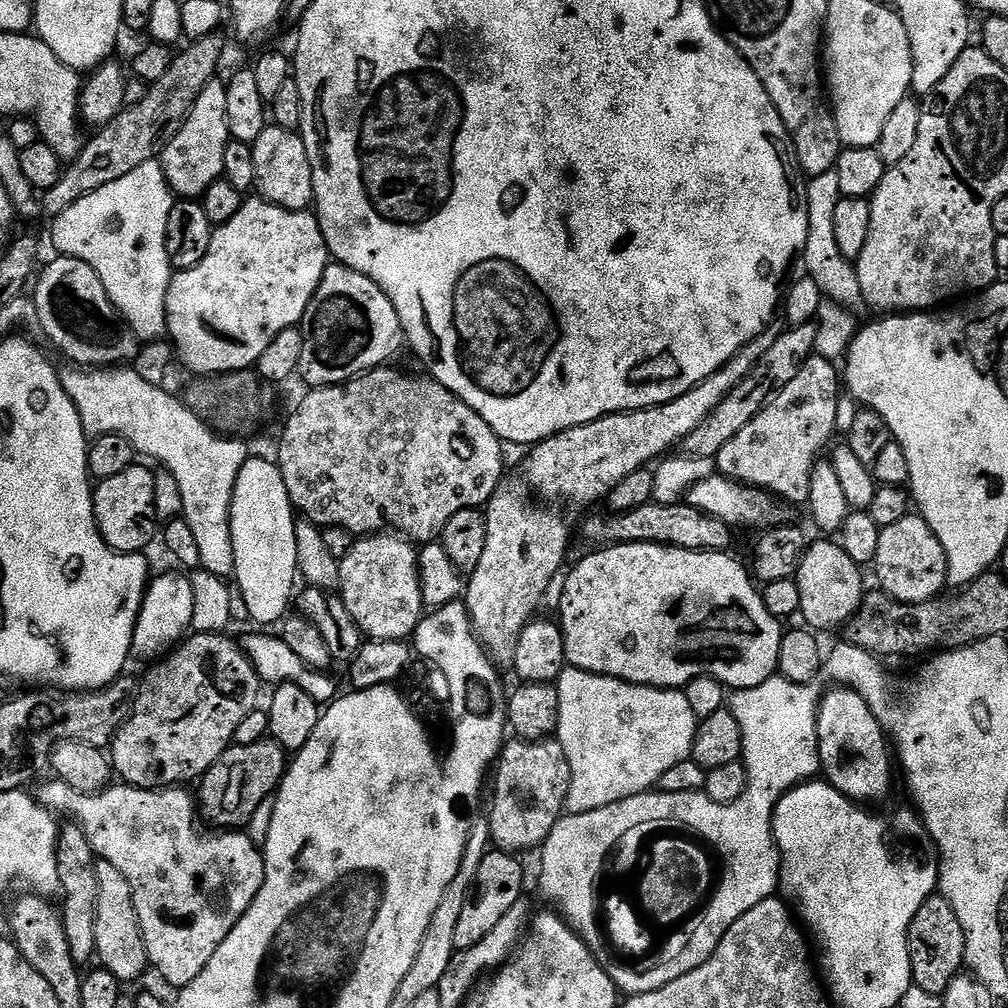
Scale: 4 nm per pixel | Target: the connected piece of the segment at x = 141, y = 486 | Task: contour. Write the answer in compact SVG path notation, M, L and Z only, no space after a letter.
M137 462L130 470L114 474L114 478L99 481L92 493L98 530L104 541L121 554L143 553L144 547L158 536L158 521L154 510L154 472L153 469L143 468L142 464Z

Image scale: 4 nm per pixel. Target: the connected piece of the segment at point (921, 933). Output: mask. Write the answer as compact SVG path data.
M933 894L922 902L918 914L910 922L908 931L908 949L910 950L910 966L912 967L912 983L927 993L943 997L950 982L961 975L965 967L966 938L962 930L962 922L958 922L958 914L954 914L954 906L946 902L946 898Z

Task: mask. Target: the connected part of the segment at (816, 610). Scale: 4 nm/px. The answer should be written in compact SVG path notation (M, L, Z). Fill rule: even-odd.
M832 538L813 539L800 559L800 565L794 577L800 595L799 615L804 616L803 623L809 629L840 628L856 615L866 595L861 565L846 554L843 544Z

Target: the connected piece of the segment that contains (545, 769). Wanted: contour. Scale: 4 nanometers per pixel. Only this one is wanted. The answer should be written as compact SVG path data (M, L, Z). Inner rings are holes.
M509 739L500 749L494 768L496 789L492 792L492 810L486 814L491 843L499 851L521 854L539 849L550 838L550 830L565 815L570 794L572 771L559 740Z

